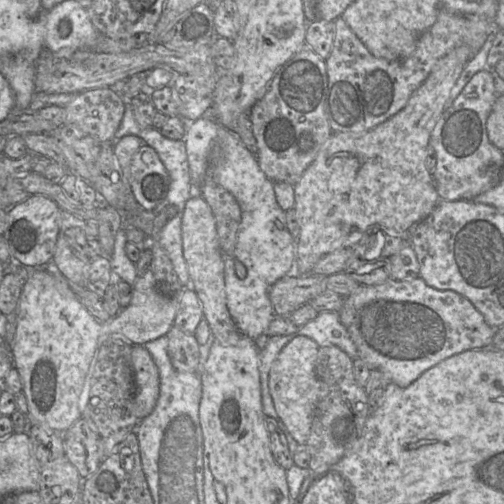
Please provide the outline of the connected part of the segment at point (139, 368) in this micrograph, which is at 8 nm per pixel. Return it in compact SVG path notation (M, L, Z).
M133 345L131 353L135 379L135 416L138 420L147 417L155 408L159 397L160 380L159 371L151 354L143 345Z

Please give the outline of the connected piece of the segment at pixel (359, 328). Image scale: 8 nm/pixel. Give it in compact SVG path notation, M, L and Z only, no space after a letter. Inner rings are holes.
M421 277L406 280L388 279L386 282L377 285L359 285L357 290L347 296L344 300L341 310L338 312L340 321L347 329L350 337L357 347L358 356L365 361L371 370L379 370L384 379L384 385L394 384L405 388L416 381L424 372L436 366L445 359L471 349L483 349L491 347L491 343L496 329L489 326L483 315L474 307L474 305L464 296L452 290L438 290L427 285Z

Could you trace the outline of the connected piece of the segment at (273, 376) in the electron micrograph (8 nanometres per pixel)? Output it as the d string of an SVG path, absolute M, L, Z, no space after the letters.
M295 336L286 344L273 362L269 373L269 391L276 413L292 438L305 444L319 400L319 381L316 375L318 344L307 336Z

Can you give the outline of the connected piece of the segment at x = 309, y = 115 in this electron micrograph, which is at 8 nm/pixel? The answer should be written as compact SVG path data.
M305 42L298 52L275 72L265 94L250 109L260 169L273 182L295 185L331 137L325 101L328 78L325 60Z

